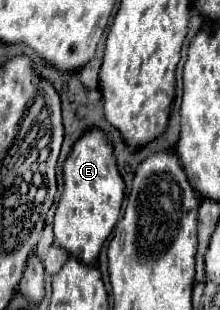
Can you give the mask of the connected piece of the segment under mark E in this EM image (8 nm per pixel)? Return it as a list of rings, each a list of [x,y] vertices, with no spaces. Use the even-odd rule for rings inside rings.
[[[91,130],[79,142],[75,142],[65,166],[63,166],[63,194],[57,204],[53,234],[55,244],[63,246],[75,260],[93,264],[99,256],[103,242],[109,238],[113,226],[119,220],[125,184],[113,158],[113,146],[107,142],[101,130]]]

